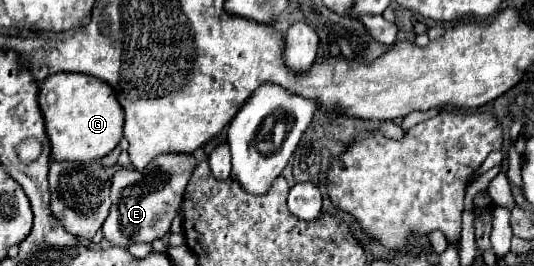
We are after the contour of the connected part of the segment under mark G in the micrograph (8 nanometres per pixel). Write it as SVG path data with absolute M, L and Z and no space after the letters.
M77 72L51 74L39 90L41 112L47 120L51 158L55 162L89 162L109 154L123 138L125 114L113 88L99 78Z

